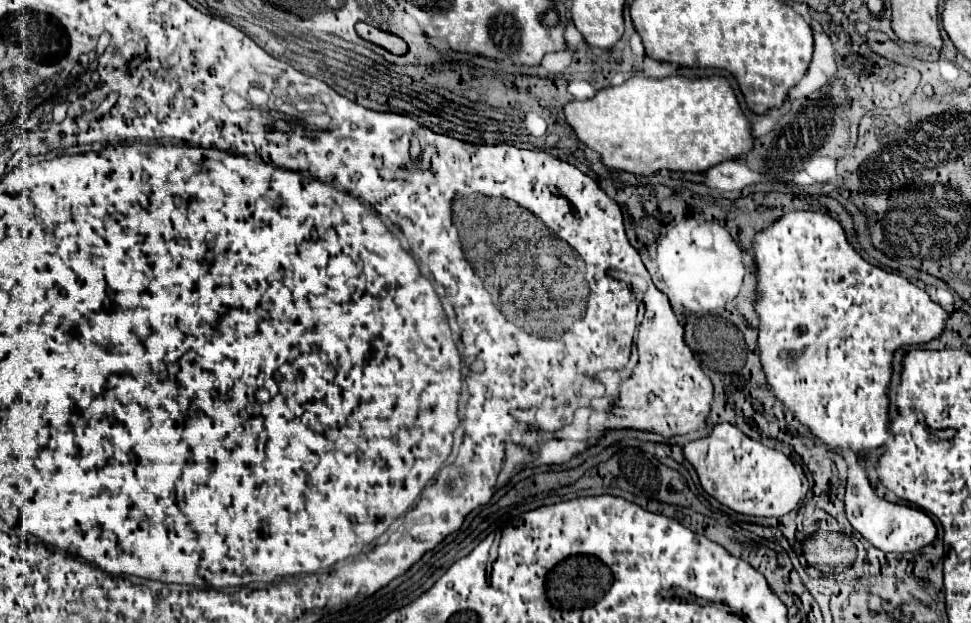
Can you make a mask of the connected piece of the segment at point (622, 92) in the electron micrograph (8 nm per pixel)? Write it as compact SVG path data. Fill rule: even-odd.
M641 74L631 76L621 86L609 86L599 90L593 98L583 102L569 102L563 106L567 124L575 130L577 138L591 150L599 152L601 162L613 170L625 170L639 176L651 176L659 170L673 172L705 172L725 160L735 160L753 148L753 136L747 116L741 112L735 92L725 78L645 78Z

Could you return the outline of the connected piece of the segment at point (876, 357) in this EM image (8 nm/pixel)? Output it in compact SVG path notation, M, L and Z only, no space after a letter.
M789 212L769 228L759 230L753 244L759 272L755 300L755 310L759 314L759 352L771 390L823 444L837 448L837 452L847 458L849 480L845 516L849 524L883 552L915 552L923 548L937 534L931 517L920 508L879 498L859 464L859 456L883 446L889 438L887 386L891 380L893 352L899 346L925 344L937 338L949 314L907 278L865 262L845 240L839 222L827 214Z

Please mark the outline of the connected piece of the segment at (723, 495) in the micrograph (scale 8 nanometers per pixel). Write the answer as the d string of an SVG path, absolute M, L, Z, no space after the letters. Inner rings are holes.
M717 424L711 436L685 444L683 454L693 464L703 490L733 512L759 518L779 518L793 512L803 498L803 480L791 458L751 440L733 424Z

